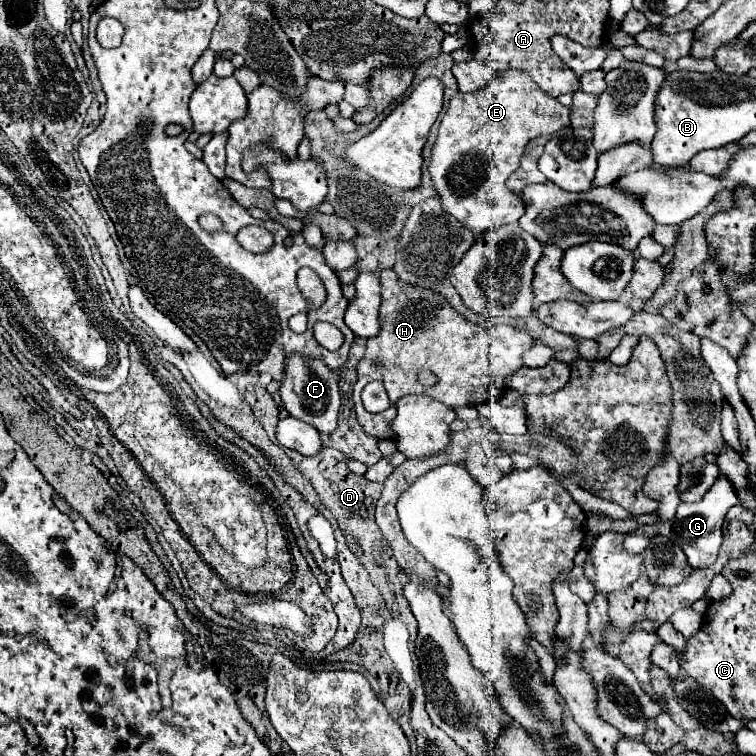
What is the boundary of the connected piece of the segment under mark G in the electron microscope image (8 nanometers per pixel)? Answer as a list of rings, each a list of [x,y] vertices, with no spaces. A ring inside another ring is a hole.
[[[719,476],[715,480],[715,484],[709,488],[709,492],[703,496],[701,502],[697,504],[679,504],[677,514],[671,522],[659,522],[659,532],[663,536],[677,536],[679,538],[679,546],[681,550],[687,554],[689,562],[693,568],[705,568],[709,564],[713,564],[717,560],[717,552],[721,546],[721,530],[723,530],[723,522],[725,522],[725,514],[731,506],[739,504],[737,492],[733,482],[727,476]]]

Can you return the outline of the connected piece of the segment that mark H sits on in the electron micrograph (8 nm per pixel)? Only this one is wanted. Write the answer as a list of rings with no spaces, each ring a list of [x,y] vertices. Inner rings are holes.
[[[395,270],[379,272],[379,282],[381,282],[381,308],[379,308],[381,330],[377,336],[367,338],[367,350],[363,360],[357,364],[357,382],[353,386],[357,420],[367,434],[375,438],[391,436],[389,424],[391,418],[396,416],[397,400],[405,394],[427,394],[451,408],[479,406],[481,402],[487,402],[489,396],[503,396],[503,392],[507,390],[503,378],[517,372],[523,366],[521,354],[533,342],[533,338],[525,330],[493,320],[487,320],[483,324],[469,322],[457,310],[453,310],[451,304],[441,294],[401,282]],[[375,360],[379,360],[381,366],[373,366],[371,362]],[[419,370],[435,372],[439,382],[433,388],[423,386],[417,380]],[[373,380],[383,382],[391,400],[391,406],[379,414],[367,412],[361,402],[363,386]]]

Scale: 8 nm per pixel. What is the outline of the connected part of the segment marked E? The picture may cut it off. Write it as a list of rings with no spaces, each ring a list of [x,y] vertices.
[[[503,70],[501,76],[491,78],[487,86],[483,86],[477,92],[465,94],[457,92],[451,98],[449,110],[443,116],[437,132],[437,140],[431,152],[429,172],[433,176],[433,184],[437,188],[437,194],[441,196],[443,210],[451,216],[455,216],[463,226],[475,232],[475,236],[485,234],[487,230],[503,224],[517,222],[523,212],[523,198],[511,194],[505,186],[507,178],[519,168],[519,158],[525,150],[525,146],[539,136],[553,134],[569,124],[569,108],[563,106],[557,98],[547,96],[531,78],[527,72],[521,70]]]

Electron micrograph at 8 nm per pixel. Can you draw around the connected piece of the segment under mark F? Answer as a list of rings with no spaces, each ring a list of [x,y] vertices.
[[[289,354],[287,356],[287,368],[285,378],[279,388],[281,400],[287,408],[287,412],[299,420],[307,420],[311,426],[315,426],[323,436],[329,436],[331,430],[337,426],[337,414],[341,406],[341,394],[339,394],[339,376],[335,370],[331,370],[323,360],[307,358],[303,354]]]

